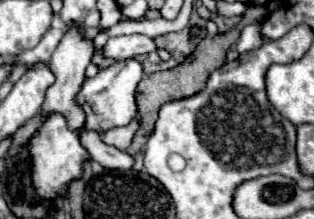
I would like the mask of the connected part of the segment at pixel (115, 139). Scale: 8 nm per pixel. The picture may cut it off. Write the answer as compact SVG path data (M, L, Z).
M132 120L128 126L122 126L122 128L112 128L102 136L104 144L114 146L118 150L126 150L132 144L132 138L138 128L140 128L140 120Z

